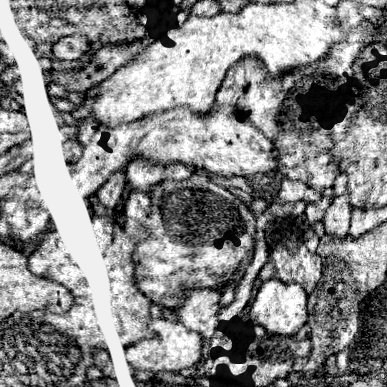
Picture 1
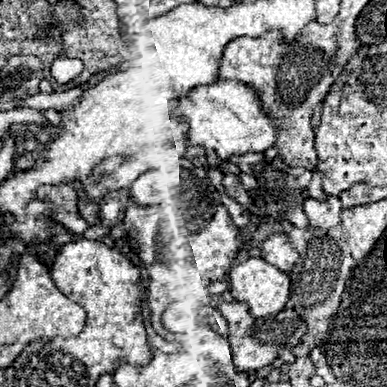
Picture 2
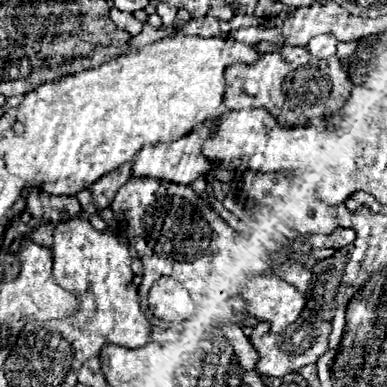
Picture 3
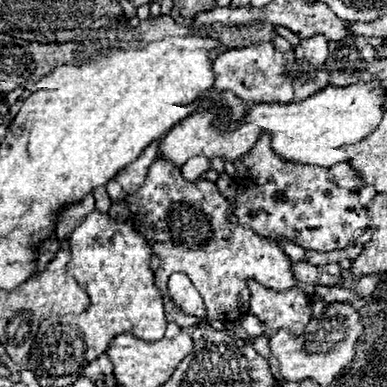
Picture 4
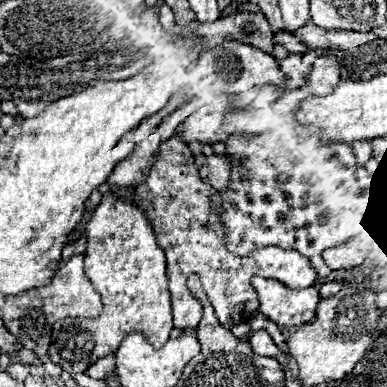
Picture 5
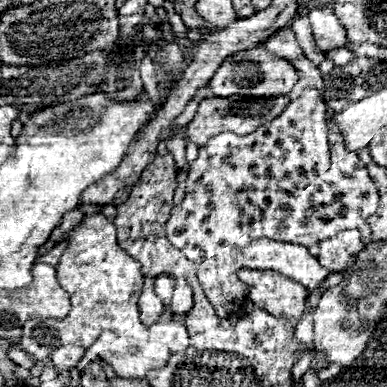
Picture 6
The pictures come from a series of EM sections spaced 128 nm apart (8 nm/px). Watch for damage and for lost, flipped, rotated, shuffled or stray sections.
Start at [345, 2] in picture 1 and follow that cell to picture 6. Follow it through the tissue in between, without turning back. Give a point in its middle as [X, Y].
[276, 194]

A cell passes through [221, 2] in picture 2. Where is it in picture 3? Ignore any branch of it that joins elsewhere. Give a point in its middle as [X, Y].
[245, 35]

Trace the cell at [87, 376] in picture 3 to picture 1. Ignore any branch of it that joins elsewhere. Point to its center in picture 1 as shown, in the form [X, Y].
[103, 362]

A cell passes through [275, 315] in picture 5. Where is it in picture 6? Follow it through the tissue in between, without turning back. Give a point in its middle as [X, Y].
[280, 297]

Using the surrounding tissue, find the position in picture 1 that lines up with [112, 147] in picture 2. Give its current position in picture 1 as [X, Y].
[120, 120]

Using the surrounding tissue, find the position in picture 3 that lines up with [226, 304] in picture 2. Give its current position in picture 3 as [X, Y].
[235, 318]

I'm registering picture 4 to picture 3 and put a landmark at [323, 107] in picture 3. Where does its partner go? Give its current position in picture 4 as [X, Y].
[316, 97]

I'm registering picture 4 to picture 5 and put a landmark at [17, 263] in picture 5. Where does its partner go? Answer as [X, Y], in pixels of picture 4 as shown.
[6, 258]

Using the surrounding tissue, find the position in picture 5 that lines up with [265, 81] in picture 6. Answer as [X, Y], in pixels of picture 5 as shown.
[242, 71]

